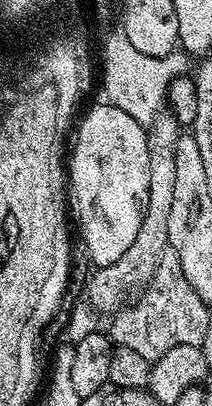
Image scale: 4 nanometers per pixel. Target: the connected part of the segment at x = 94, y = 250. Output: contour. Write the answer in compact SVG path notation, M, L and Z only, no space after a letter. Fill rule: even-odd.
M100 102L84 117L79 117L75 129L76 145L70 148L70 200L76 203L80 219L80 236L88 247L88 256L96 268L105 268L134 242L138 226L146 210L150 194L150 154L145 125L112 104Z

